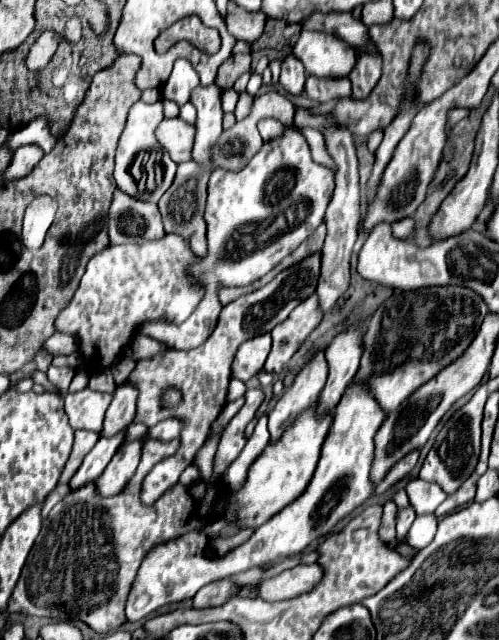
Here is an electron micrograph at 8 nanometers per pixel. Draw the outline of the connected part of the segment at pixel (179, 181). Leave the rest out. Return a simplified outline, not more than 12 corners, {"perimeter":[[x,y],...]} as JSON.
{"perimeter":[[192,160],[178,166],[158,202],[166,232],[206,254],[208,176]]}

